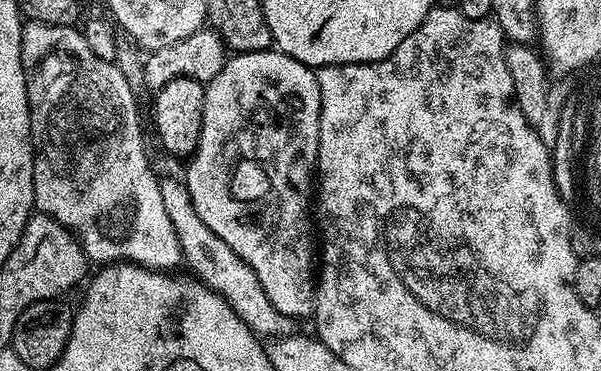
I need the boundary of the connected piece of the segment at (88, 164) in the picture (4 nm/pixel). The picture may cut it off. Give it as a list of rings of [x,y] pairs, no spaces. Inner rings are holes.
[[[29,21],[22,29],[22,61],[24,62],[24,78],[28,86],[28,102],[30,103],[30,137],[34,147],[34,207],[41,215],[50,216],[64,225],[69,232],[77,236],[87,261],[95,265],[105,266],[115,262],[138,264],[142,268],[155,270],[174,270],[177,264],[183,263],[182,247],[176,238],[176,230],[172,230],[172,220],[164,210],[164,198],[160,195],[159,177],[154,177],[150,169],[150,160],[146,157],[146,140],[142,137],[142,116],[138,113],[138,100],[130,89],[130,80],[117,67],[117,63],[96,58],[84,42],[81,31],[77,27],[65,28],[55,24],[41,24]]]

